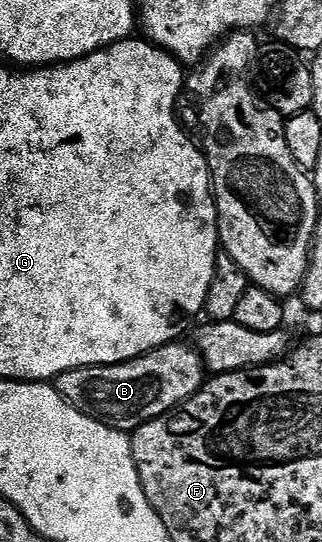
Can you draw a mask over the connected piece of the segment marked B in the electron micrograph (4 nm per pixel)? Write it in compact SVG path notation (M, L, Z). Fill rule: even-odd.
M180 340L169 342L167 346L160 346L129 362L63 370L54 379L56 391L83 414L99 418L115 430L131 432L176 406L181 406L203 388L206 381L204 362L195 345L183 346L182 343Z

